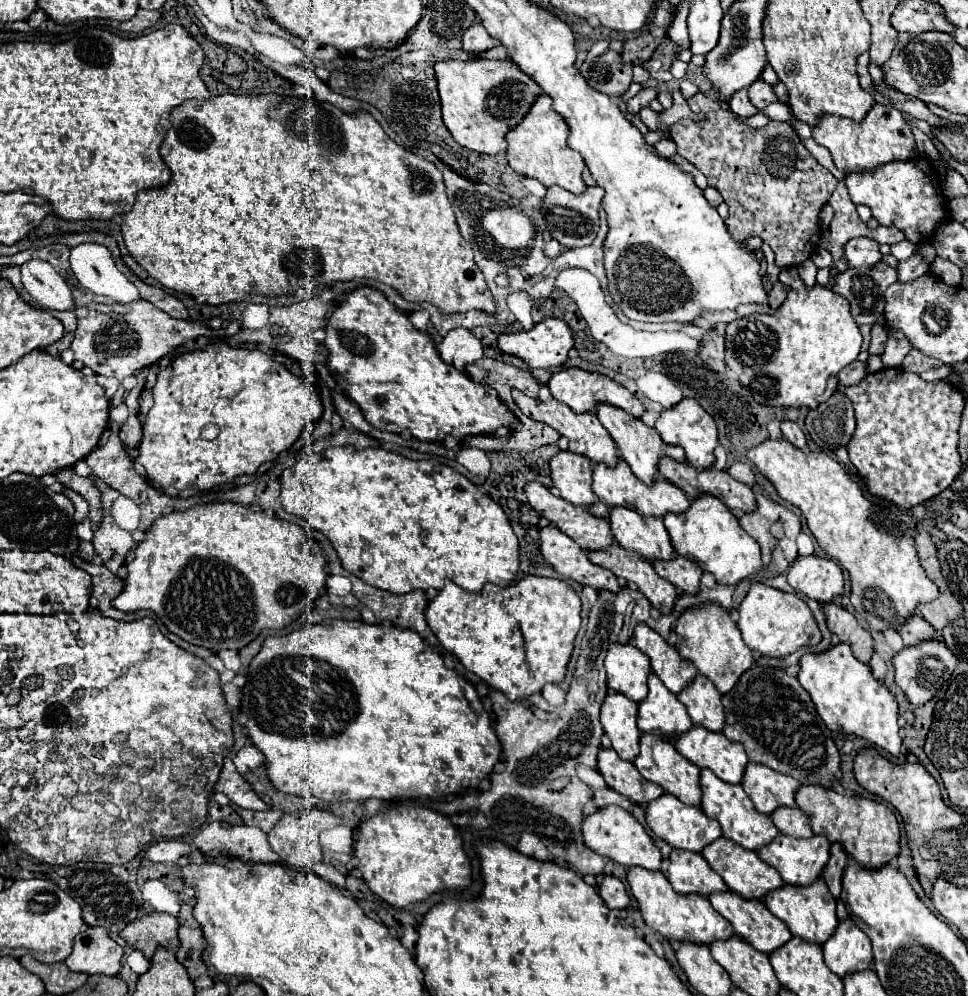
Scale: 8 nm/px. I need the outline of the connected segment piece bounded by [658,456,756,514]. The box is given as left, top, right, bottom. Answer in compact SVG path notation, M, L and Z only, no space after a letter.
M662 456L662 460L658 462L658 474L666 480L670 480L672 484L676 484L678 488L682 488L682 492L688 496L688 500L694 500L700 492L708 492L716 498L720 498L732 512L736 514L746 514L752 512L756 508L756 500L754 500L754 492L748 484L742 484L738 480L734 480L726 470L718 470L718 468L704 468L704 470L696 470L692 464L688 462L678 462L678 460L670 460L668 456Z

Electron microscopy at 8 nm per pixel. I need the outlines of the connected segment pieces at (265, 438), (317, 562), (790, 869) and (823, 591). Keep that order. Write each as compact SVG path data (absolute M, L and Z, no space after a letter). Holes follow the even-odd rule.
M226 340L176 356L170 366L160 368L152 398L154 406L144 420L136 462L146 468L146 478L152 484L160 484L156 488L172 486L176 490L184 490L192 484L208 490L232 482L240 474L254 474L262 462L274 462L280 452L288 450L298 440L302 428L308 422L316 422L323 412L319 392L312 385L304 384L268 354L230 346ZM208 424L214 424L220 430L214 440L202 438L202 428Z
M212 502L212 504L196 504L188 510L174 510L170 514L164 514L160 516L158 520L154 520L154 524L146 530L146 538L142 542L136 544L136 548L132 550L132 558L126 568L128 568L128 576L124 580L124 590L112 600L112 606L118 608L118 610L124 610L124 612L134 612L134 610L140 610L140 608L148 608L152 610L160 620L162 624L176 636L180 636L182 640L190 642L190 644L196 644L196 646L204 646L204 648L210 648L214 652L222 650L222 648L232 648L232 650L240 650L244 648L246 644L250 644L258 634L260 630L264 628L284 628L288 626L294 616L298 616L300 612L304 610L311 610L314 608L314 601L318 598L318 592L320 588L324 588L326 584L326 558L318 546L318 542L310 540L308 534L304 532L302 526L298 524L292 524L288 520L280 520L276 516L268 516L264 510L252 510L250 506L246 504L236 504L236 502Z
M778 834L770 844L758 848L758 856L774 866L786 884L814 882L828 862L830 842L826 836L810 836L798 840L794 836Z
M798 556L790 568L788 584L808 598L830 602L836 594L844 592L842 568L828 558Z

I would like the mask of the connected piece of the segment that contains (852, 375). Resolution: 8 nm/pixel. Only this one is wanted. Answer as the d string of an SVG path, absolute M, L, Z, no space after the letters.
M856 360L850 366L846 366L846 370L838 378L840 378L842 386L854 386L854 384L860 384L866 378L866 372L868 372L868 364Z

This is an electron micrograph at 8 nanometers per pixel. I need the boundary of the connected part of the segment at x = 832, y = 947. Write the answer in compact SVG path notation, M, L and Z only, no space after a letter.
M852 918L840 920L834 936L822 944L822 950L826 966L840 978L872 966L872 942Z

